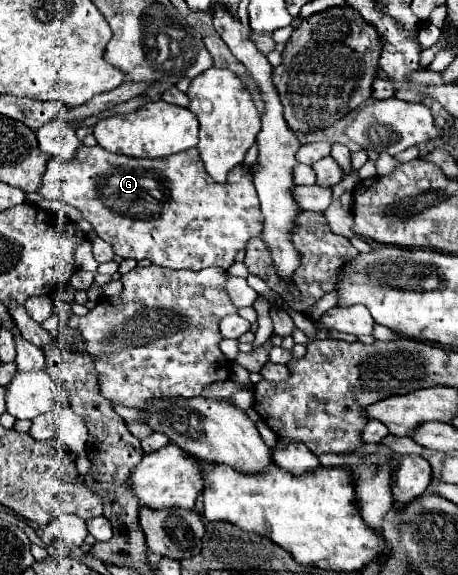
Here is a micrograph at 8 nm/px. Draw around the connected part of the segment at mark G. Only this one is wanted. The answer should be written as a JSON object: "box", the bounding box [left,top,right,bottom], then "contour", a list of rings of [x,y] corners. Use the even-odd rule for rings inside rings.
{"box":[40,145,264,271],"contour":[[[80,145],[74,159],[48,161],[40,195],[44,199],[60,199],[76,207],[82,217],[94,225],[98,237],[110,243],[114,253],[122,259],[150,259],[160,267],[190,271],[200,271],[204,267],[228,269],[234,263],[236,251],[244,249],[248,239],[260,235],[264,229],[260,201],[252,183],[252,167],[256,165],[234,167],[228,173],[228,183],[220,185],[208,177],[196,149],[170,155],[168,159],[132,159],[104,151],[100,145]]]}

